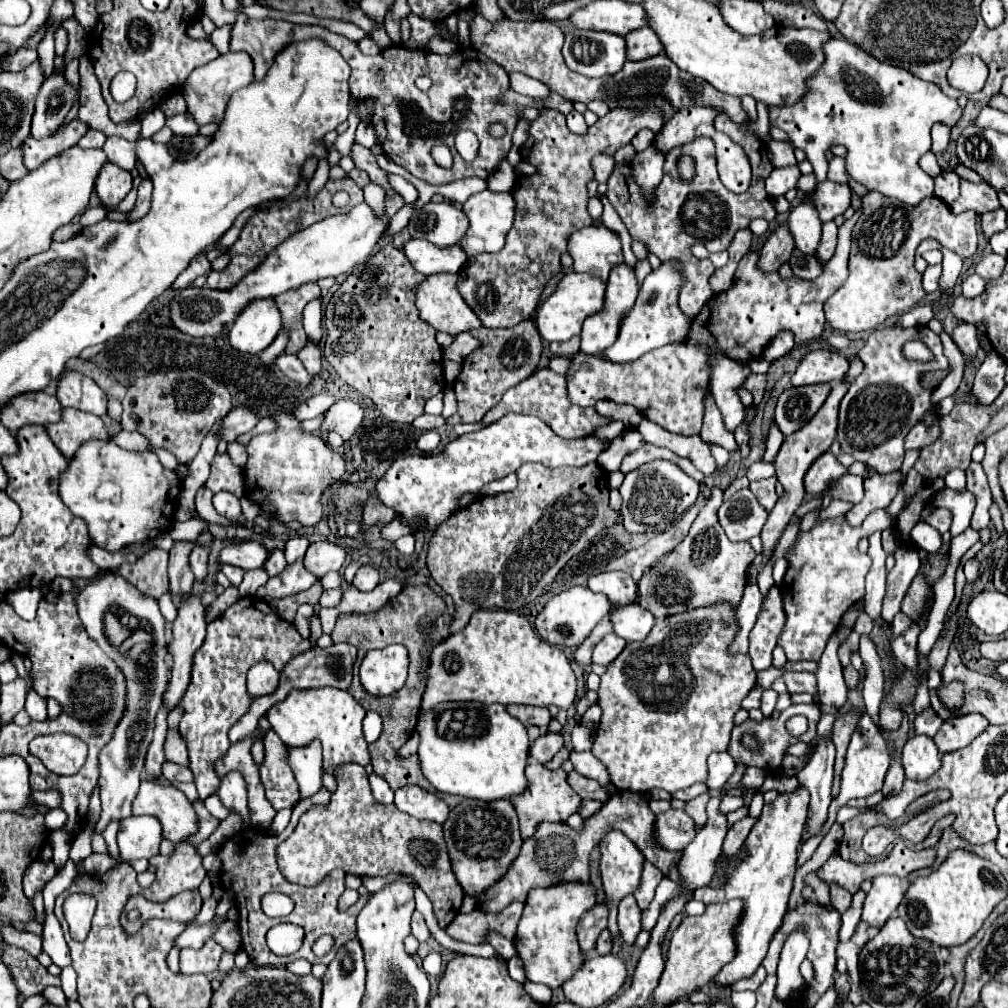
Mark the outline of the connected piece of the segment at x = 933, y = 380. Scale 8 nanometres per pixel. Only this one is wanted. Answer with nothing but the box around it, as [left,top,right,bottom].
[922,368,950,390]

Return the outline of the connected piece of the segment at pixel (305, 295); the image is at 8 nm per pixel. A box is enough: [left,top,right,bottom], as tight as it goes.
[276,282,320,354]

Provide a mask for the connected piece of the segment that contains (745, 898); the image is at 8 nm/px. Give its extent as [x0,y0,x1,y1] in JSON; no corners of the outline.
[694,788,810,988]

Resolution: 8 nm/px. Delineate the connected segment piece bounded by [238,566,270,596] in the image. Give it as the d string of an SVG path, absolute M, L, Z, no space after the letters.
M260 566L256 570L248 570L246 576L244 576L244 580L242 580L242 584L238 586L238 590L240 590L242 596L252 596L262 584L266 584L268 578L270 576L266 574L266 568L264 566Z

